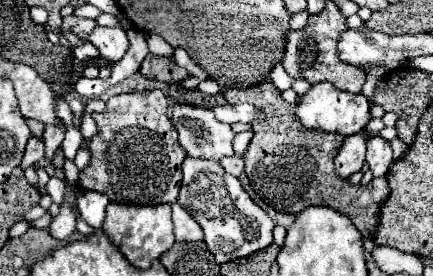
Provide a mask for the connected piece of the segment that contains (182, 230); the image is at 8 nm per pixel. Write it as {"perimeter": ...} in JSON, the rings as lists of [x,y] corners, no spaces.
{"perimeter":[[[178,202],[172,204],[172,222],[178,242],[198,242],[204,238],[200,224]]]}

